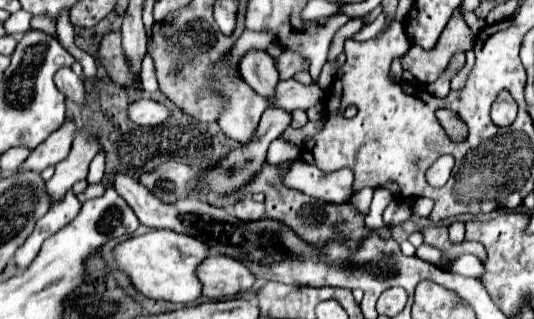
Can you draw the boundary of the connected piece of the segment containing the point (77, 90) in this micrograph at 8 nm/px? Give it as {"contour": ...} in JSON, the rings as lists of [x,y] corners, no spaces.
{"contour":[[[61,68],[61,70],[55,74],[55,84],[57,84],[57,88],[59,88],[69,100],[73,100],[73,102],[77,102],[77,104],[81,104],[81,106],[85,104],[87,92],[85,92],[83,78],[77,76],[77,74],[73,74],[71,68]]]}

